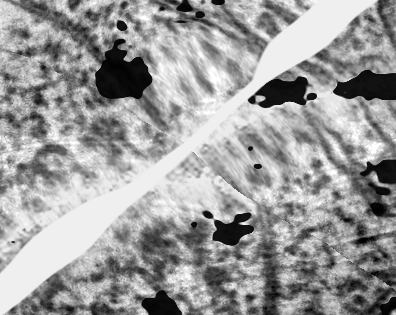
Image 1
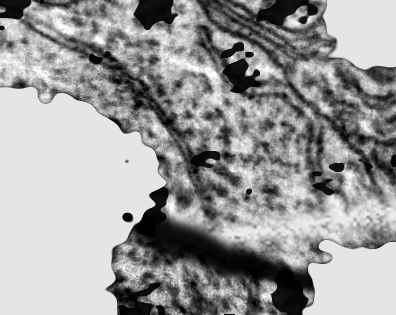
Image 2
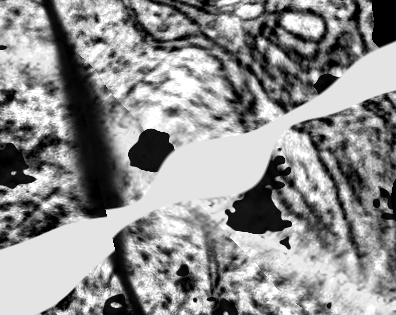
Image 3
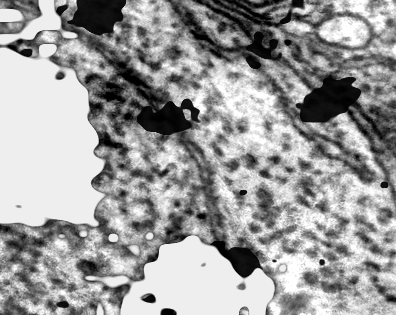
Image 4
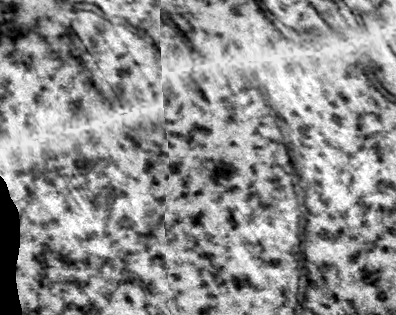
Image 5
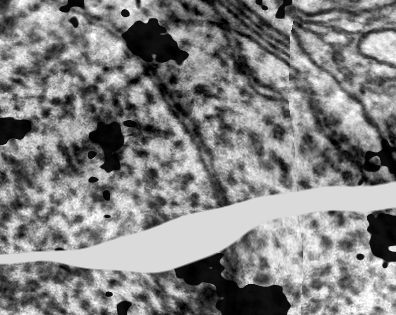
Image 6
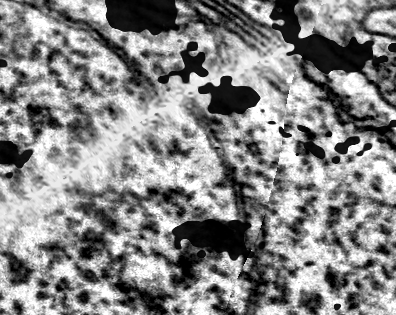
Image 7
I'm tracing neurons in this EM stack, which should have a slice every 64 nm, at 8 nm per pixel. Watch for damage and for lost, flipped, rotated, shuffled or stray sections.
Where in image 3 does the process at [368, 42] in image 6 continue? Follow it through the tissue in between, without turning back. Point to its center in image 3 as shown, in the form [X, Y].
[303, 24]

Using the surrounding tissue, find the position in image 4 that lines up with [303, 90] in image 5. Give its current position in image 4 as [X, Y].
[219, 122]

